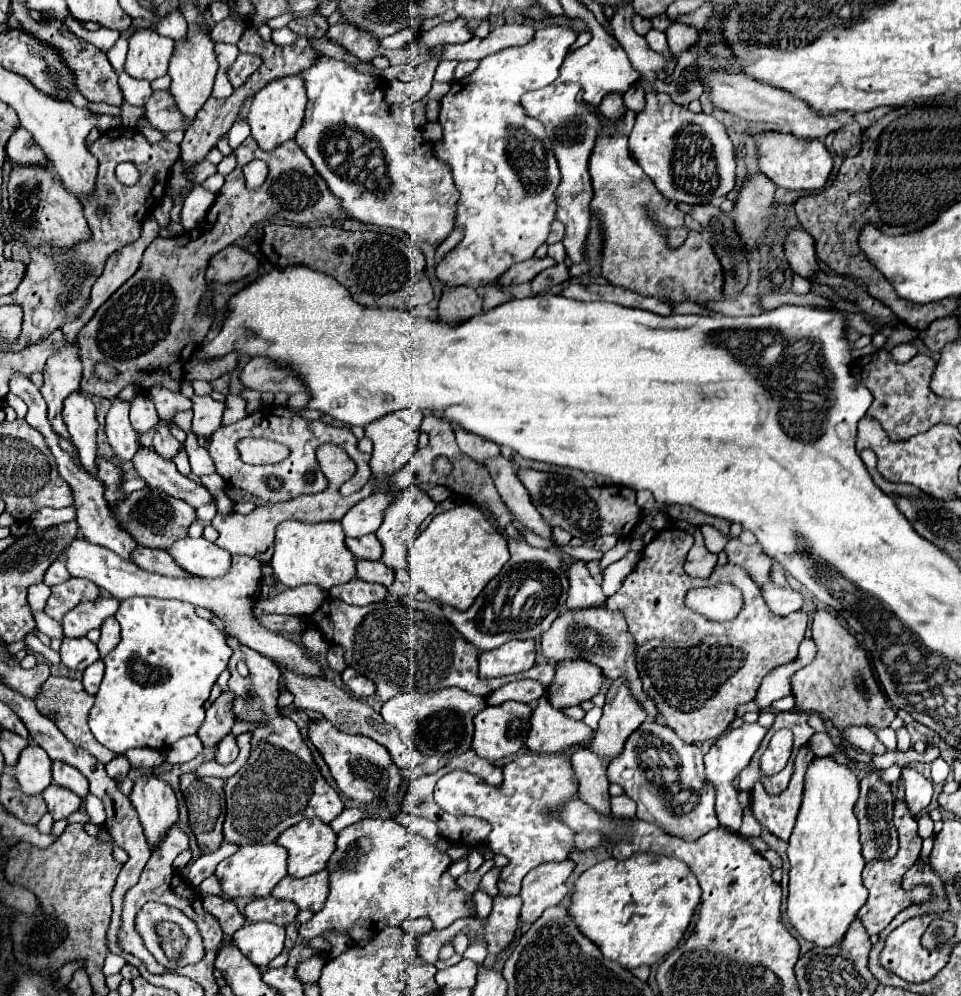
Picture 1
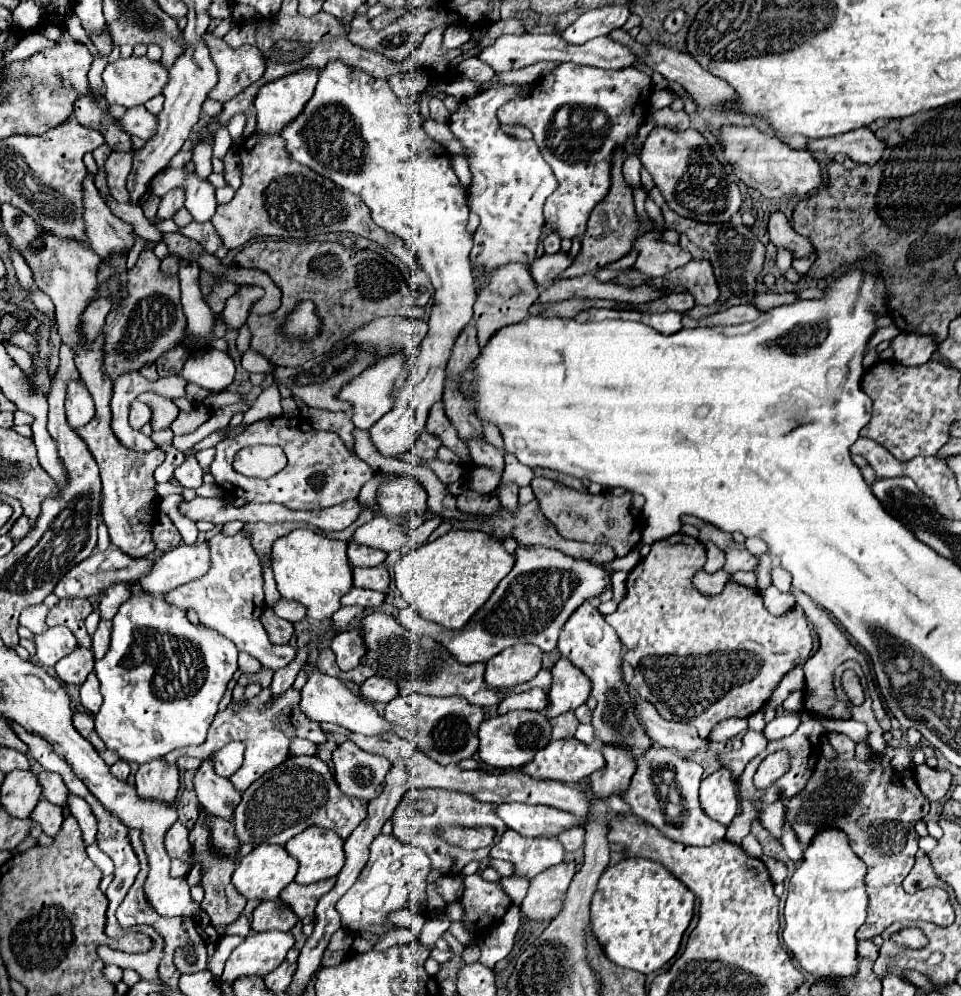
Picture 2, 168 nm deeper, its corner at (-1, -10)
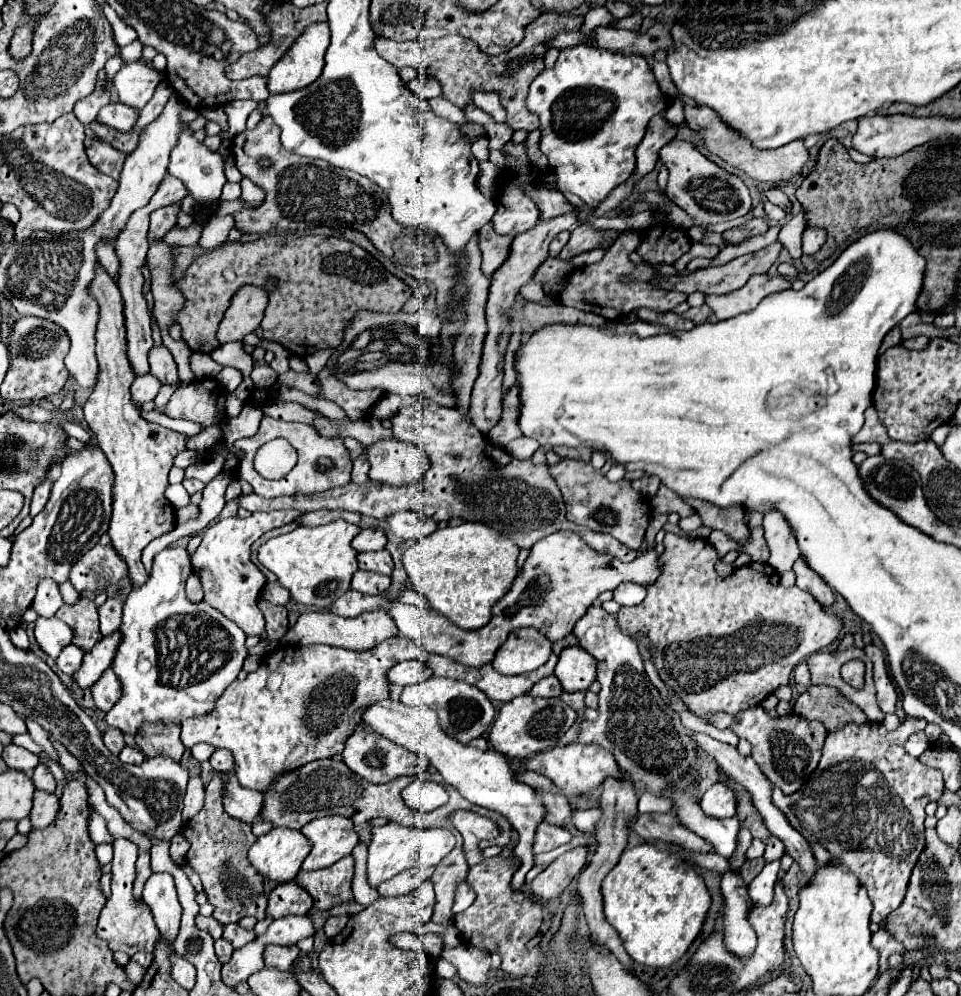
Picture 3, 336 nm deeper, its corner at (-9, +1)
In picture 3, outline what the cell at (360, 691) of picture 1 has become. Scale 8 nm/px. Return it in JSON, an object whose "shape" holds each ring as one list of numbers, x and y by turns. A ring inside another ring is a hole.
{"shape":[[402,661,398,665,394,665,386,677,390,683,396,683,396,685,412,685,412,683,418,683,420,679,428,679,432,673,430,669,422,663,422,661]]}

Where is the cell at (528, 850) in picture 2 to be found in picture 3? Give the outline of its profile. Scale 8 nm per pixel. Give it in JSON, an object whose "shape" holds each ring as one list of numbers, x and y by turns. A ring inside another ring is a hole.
{"shape":[[542,823,534,835,534,853,544,853,544,851,552,851,564,843,568,843,572,839,570,831,562,829,562,827,554,827,550,823]]}

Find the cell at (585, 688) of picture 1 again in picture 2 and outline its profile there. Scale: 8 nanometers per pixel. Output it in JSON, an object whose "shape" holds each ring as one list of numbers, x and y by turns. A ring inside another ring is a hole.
{"shape":[[560,658,552,668,552,686,548,692,550,704,546,708,546,716,554,718,562,712,576,710,590,696,590,680,588,676,576,668,570,660]]}

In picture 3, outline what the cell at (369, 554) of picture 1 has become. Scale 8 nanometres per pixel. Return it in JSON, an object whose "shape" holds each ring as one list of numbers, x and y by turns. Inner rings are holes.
{"shape":[[362,529,352,539,352,547,358,553,364,553,364,551,382,551,386,547,386,535,384,535,382,529]]}

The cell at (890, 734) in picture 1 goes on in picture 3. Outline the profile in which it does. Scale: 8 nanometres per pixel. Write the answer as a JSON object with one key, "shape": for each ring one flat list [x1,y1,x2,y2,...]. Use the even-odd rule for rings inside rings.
{"shape":[[718,781,702,795,700,805,702,805,706,815,720,817,720,819,732,817,732,815,736,815,736,795,734,795,734,789,726,781]]}

